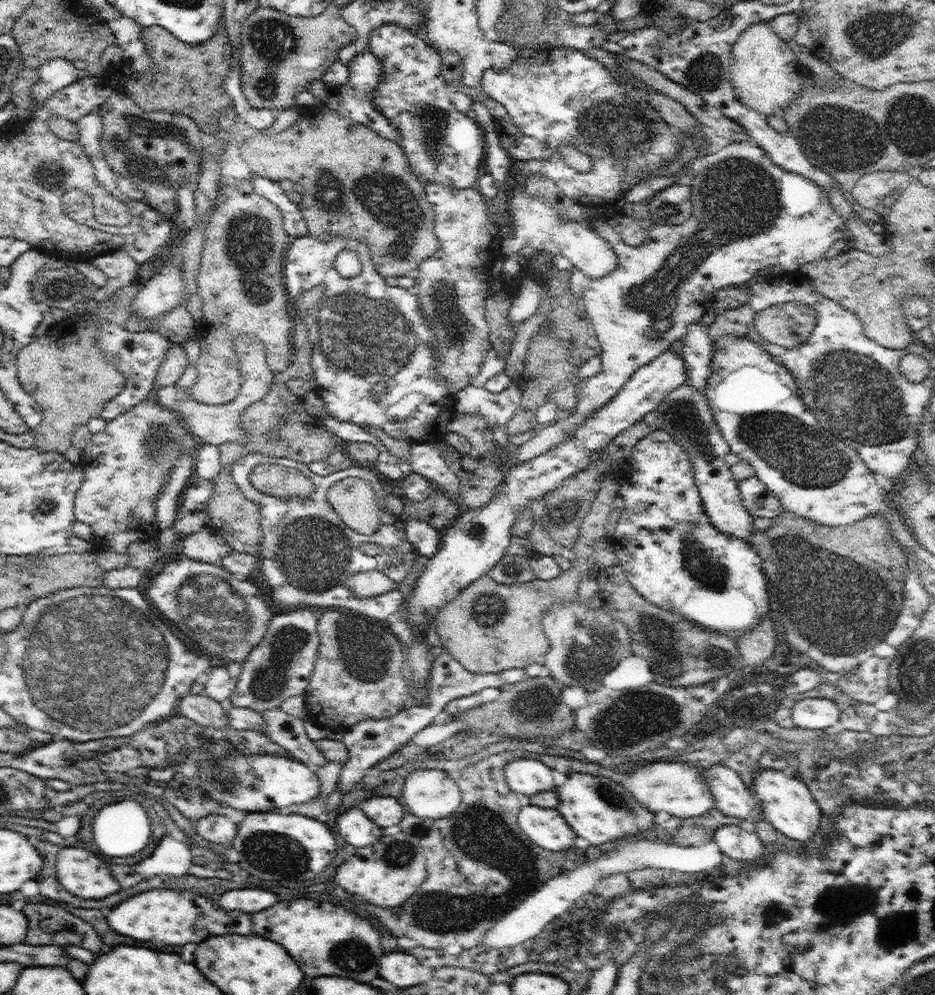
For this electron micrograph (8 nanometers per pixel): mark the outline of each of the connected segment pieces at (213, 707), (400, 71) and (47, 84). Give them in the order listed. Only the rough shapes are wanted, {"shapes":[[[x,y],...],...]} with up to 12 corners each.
{"shapes":[[[187,693],[175,713],[204,727],[226,729],[226,706]],[[396,23],[370,34],[372,93],[423,184],[476,187],[485,131],[441,55]],[[65,58],[37,69],[33,102],[40,108],[56,90],[88,76]]]}

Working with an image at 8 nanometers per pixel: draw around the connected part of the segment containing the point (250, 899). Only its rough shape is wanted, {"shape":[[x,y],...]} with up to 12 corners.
{"shape":[[230,890],[218,898],[226,910],[260,912],[278,904],[266,890]]}

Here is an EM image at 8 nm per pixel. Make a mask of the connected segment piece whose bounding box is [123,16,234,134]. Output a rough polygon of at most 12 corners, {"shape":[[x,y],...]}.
{"shape":[[222,16],[189,45],[143,27],[154,74],[123,91],[142,109],[189,116],[215,134],[233,45]]}

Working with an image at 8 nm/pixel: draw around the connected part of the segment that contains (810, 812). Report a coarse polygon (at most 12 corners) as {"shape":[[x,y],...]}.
{"shape":[[761,769],[752,785],[762,818],[804,844],[821,810],[800,778]]}

